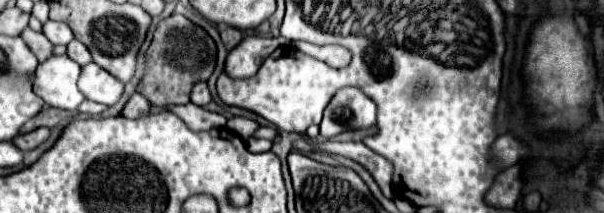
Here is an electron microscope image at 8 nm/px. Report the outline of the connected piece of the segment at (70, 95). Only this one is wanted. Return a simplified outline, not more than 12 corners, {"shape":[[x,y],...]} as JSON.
{"shape":[[49,56],[33,72],[33,90],[45,104],[77,110],[81,66]]}

